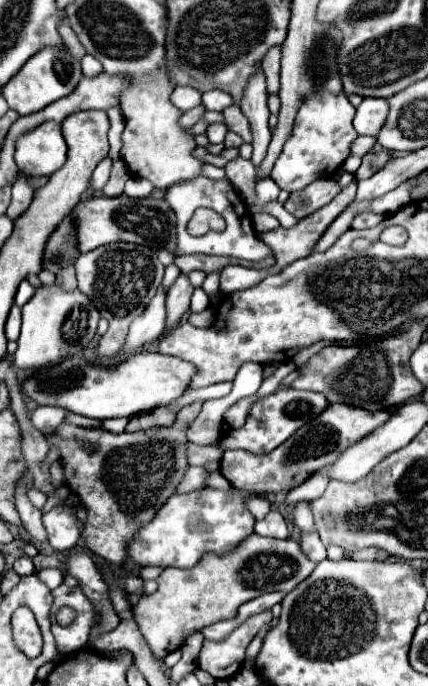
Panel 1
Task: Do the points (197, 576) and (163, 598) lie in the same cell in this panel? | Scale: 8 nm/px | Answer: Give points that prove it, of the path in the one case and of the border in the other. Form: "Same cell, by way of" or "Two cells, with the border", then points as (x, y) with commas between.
Same cell, by way of (202, 586)

